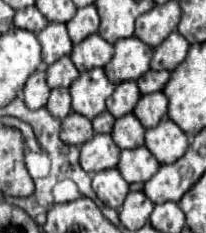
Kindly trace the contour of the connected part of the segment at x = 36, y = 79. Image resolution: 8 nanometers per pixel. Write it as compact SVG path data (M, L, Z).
M35 71L23 87L23 101L29 109L41 109L47 105L47 99L49 99L49 87L45 83L45 73Z

